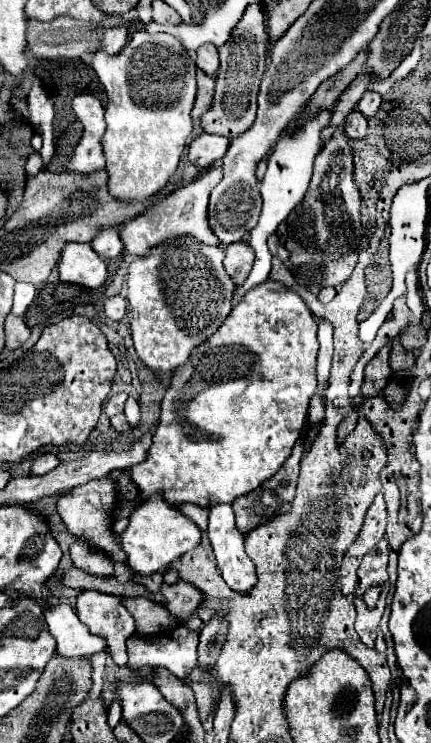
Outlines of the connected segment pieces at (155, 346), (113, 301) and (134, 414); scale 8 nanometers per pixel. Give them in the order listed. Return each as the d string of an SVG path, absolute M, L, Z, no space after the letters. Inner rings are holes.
M177 236L151 248L147 256L141 256L129 264L127 274L127 300L129 300L129 324L133 346L141 362L153 372L173 372L187 362L193 348L205 342L229 316L233 304L235 284L223 266L225 252L221 246L207 246L191 236Z
M111 296L105 300L105 314L111 320L121 320L127 310L127 300L123 296Z
M129 396L127 402L125 402L125 416L127 416L127 422L137 422L139 420L139 402L137 398Z

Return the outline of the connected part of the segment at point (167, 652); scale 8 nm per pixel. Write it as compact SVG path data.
M177 622L175 630L163 638L139 638L135 634L127 640L129 666L133 672L163 666L185 680L197 664L197 642L199 636L189 632L183 622Z

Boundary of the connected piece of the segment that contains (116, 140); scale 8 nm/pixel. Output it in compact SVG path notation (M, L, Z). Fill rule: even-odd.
M145 30L133 32L131 40L119 54L103 54L97 52L91 62L93 70L97 72L101 84L107 92L107 110L105 122L107 130L103 136L103 150L107 158L107 172L109 172L109 190L119 200L147 200L157 190L161 190L177 170L179 158L185 150L187 138L191 134L191 108L197 94L195 82L195 62L183 48L181 40L171 34L149 34Z

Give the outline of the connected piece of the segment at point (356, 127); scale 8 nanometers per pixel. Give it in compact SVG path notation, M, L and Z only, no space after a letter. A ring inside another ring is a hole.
M359 112L349 114L347 120L345 120L345 124L343 124L343 128L345 128L347 136L353 138L353 140L363 140L367 136L367 120L361 118Z

